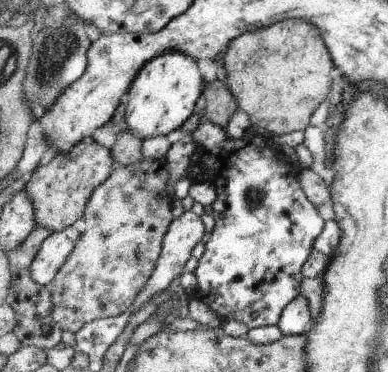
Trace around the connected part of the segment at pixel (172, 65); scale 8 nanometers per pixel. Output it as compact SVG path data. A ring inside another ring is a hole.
M171 50L153 58L137 74L127 94L125 122L129 131L141 140L156 136L166 136L193 114L195 102L203 92L203 80L197 70L197 62L191 55Z

